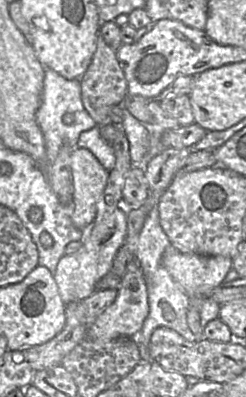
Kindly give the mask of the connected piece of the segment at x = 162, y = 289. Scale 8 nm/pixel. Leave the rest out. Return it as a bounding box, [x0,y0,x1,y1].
[135,207,197,346]

